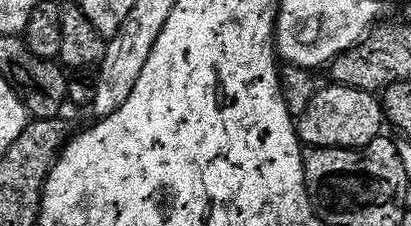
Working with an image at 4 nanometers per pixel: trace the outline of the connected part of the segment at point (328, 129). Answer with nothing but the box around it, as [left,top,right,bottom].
[298,84,386,150]

